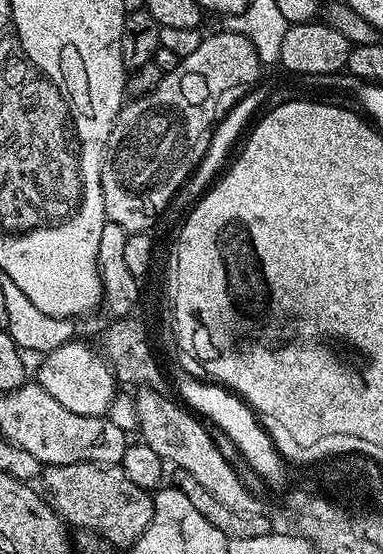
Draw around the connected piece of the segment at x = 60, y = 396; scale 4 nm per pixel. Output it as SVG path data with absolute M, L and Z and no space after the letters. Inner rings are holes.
M71 341L43 354L38 367L36 382L42 386L44 393L60 401L64 409L81 415L106 415L110 410L116 394L116 380L110 364L97 350L86 343Z

